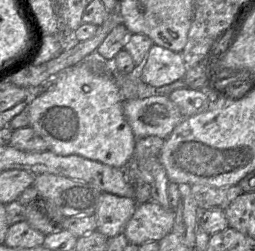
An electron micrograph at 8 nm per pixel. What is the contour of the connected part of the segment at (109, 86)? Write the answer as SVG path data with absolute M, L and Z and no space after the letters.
M84 62L68 67L53 77L44 90L27 103L26 112L29 127L57 155L78 155L120 169L126 169L132 162L136 138L123 113L121 91L112 78L93 72Z

